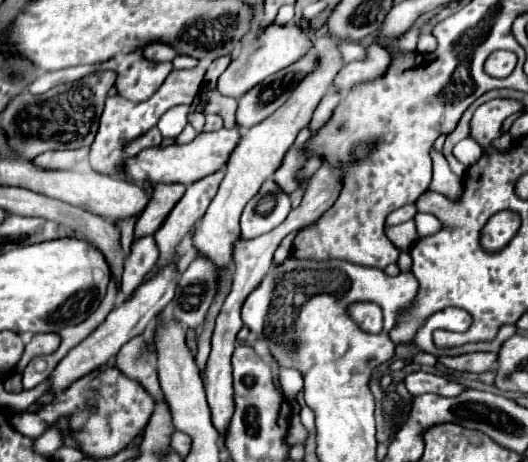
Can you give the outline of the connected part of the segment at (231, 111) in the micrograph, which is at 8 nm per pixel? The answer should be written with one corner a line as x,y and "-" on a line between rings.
201,92
199,103
207,102
204,107
204,115
220,114
222,116
225,128
237,128
235,121
235,112
238,106
238,100
231,97
225,97
215,92

